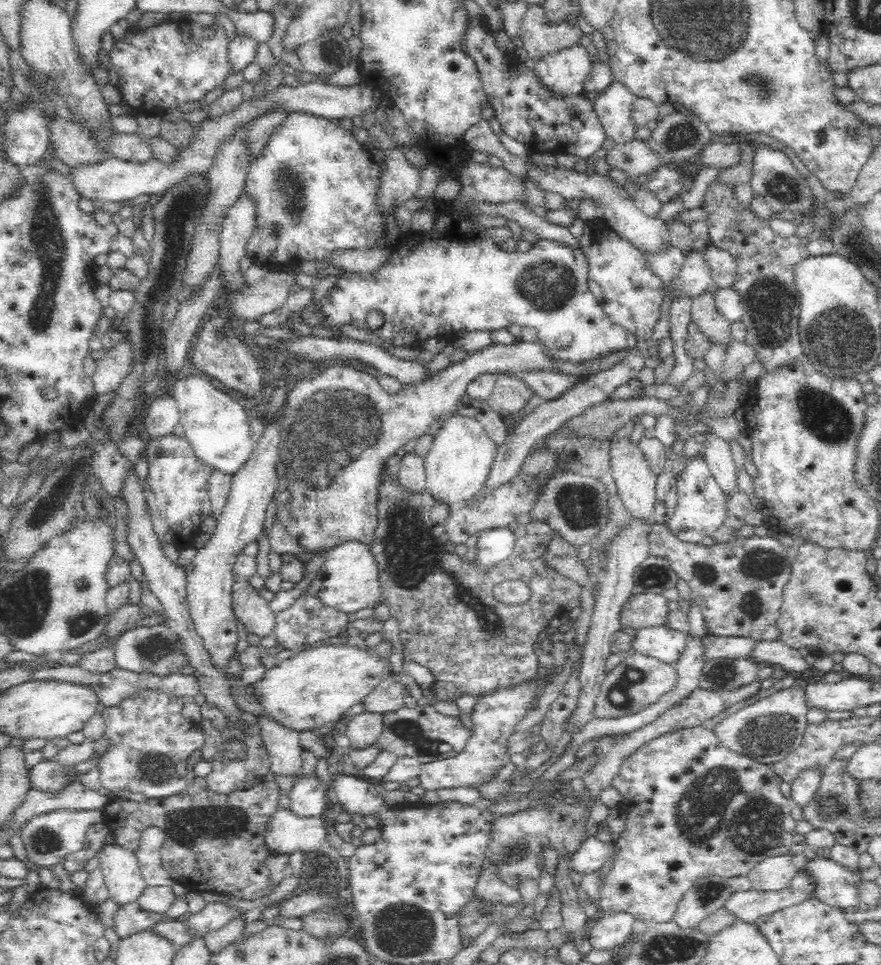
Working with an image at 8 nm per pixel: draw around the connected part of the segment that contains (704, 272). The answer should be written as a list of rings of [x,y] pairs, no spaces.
[[[690,251],[682,261],[678,272],[662,287],[660,316],[653,328],[652,341],[658,341],[670,333],[670,310],[676,298],[694,299],[711,290],[710,273],[699,251]]]

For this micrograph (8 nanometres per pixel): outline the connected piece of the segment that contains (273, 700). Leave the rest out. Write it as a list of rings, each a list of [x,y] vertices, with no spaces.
[[[346,642],[340,645],[319,645],[295,653],[291,658],[280,659],[276,666],[266,669],[264,676],[258,682],[252,683],[252,696],[262,708],[263,716],[278,723],[282,728],[289,728],[294,732],[317,732],[319,728],[343,718],[354,704],[361,702],[363,696],[391,674],[390,664],[380,659],[375,650],[368,654],[350,647]]]

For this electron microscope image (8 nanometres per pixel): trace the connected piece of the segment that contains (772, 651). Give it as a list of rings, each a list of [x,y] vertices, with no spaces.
[[[756,641],[748,656],[753,662],[758,664],[768,664],[768,666],[778,666],[786,672],[802,672],[809,665],[798,650],[786,647],[780,641]]]

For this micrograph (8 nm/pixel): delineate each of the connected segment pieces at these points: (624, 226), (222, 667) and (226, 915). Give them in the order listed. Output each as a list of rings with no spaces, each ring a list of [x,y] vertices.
[[[531,156],[524,159],[526,163],[527,179],[535,182],[542,190],[558,191],[567,201],[578,198],[580,201],[592,201],[603,210],[602,218],[607,225],[622,238],[629,240],[642,252],[657,251],[659,246],[666,241],[670,242],[669,229],[666,222],[660,218],[650,218],[638,210],[635,202],[630,198],[628,187],[618,183],[610,175],[602,176],[592,170],[592,174],[575,172],[574,169],[564,169],[559,165],[554,168],[539,168],[532,162]]]
[[[274,418],[266,422],[266,428],[256,442],[254,450],[246,464],[231,475],[231,486],[226,500],[226,506],[217,518],[211,535],[201,538],[197,545],[197,553],[191,564],[185,570],[186,600],[190,618],[195,632],[202,640],[210,664],[218,672],[228,672],[230,659],[237,656],[235,650],[238,644],[236,631],[237,618],[231,605],[234,584],[234,569],[236,556],[251,542],[256,541],[262,534],[264,514],[266,508],[277,493],[278,477],[276,464],[278,463],[277,444],[279,440],[278,420]]]
[[[210,902],[207,903],[200,912],[194,914],[188,913],[186,916],[180,918],[182,924],[185,926],[185,932],[191,938],[204,938],[206,934],[214,932],[222,928],[226,921],[231,920],[238,914],[240,910],[230,908],[224,903]]]

